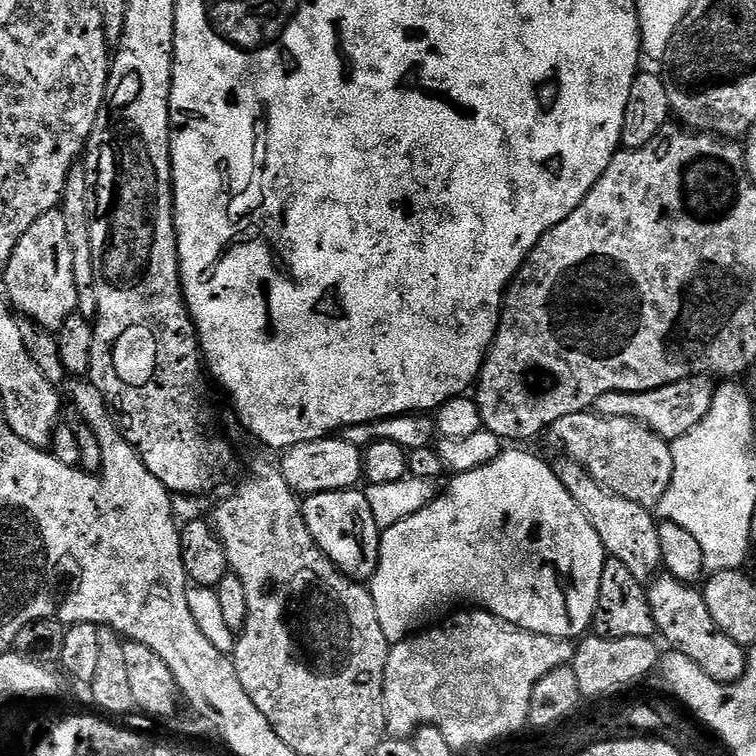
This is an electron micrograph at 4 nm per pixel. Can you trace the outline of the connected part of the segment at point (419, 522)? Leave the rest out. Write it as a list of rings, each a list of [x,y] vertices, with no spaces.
[[[506,450],[494,462],[490,462],[478,470],[453,475],[451,479],[453,480],[449,482],[445,492],[443,489],[435,500],[430,501],[422,510],[418,510],[418,514],[398,522],[398,526],[383,529],[380,537],[378,570],[370,581],[370,591],[374,598],[374,610],[378,610],[378,622],[382,625],[382,634],[386,634],[389,645],[401,644],[409,636],[435,625],[437,621],[447,617],[453,611],[452,604],[460,604],[463,600],[468,603],[465,605],[492,612],[498,618],[502,618],[514,626],[525,628],[527,632],[570,641],[583,637],[593,627],[596,619],[598,590],[602,586],[602,570],[606,553],[594,526],[590,526],[590,522],[586,518],[586,514],[582,514],[578,502],[574,502],[574,498],[568,493],[566,486],[562,486],[562,482],[556,476],[555,467],[551,463],[548,465],[546,461],[539,460],[532,452]]]

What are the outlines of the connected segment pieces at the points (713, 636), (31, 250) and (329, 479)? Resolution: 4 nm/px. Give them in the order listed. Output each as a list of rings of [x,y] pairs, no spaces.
[[[664,574],[648,588],[648,601],[657,633],[661,637],[664,635],[663,643],[668,643],[671,651],[686,654],[694,666],[706,670],[710,678],[723,684],[733,684],[744,677],[748,665],[745,645],[734,642],[734,638],[718,630],[718,622],[714,622],[714,617],[710,615],[706,598],[699,587],[684,584],[678,578]]]
[[[57,210],[42,214],[14,246],[10,266],[2,274],[3,291],[13,309],[21,317],[33,320],[49,330],[58,330],[66,318],[77,315],[78,286],[74,282],[74,250],[70,246],[70,234],[66,232],[66,218]]]
[[[339,435],[323,436],[314,442],[302,442],[293,448],[283,449],[278,467],[286,486],[295,492],[297,497],[326,494],[334,490],[356,488],[359,480],[365,479],[364,452],[352,440],[339,440]]]

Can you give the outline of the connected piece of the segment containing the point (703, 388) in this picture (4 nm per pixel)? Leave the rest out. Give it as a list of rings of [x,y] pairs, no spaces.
[[[691,376],[685,380],[679,380],[673,384],[667,384],[661,388],[655,388],[649,392],[611,392],[602,394],[594,405],[595,411],[610,418],[630,418],[645,424],[666,441],[682,438],[682,434],[690,434],[702,418],[710,411],[714,403],[717,385],[706,376]]]

